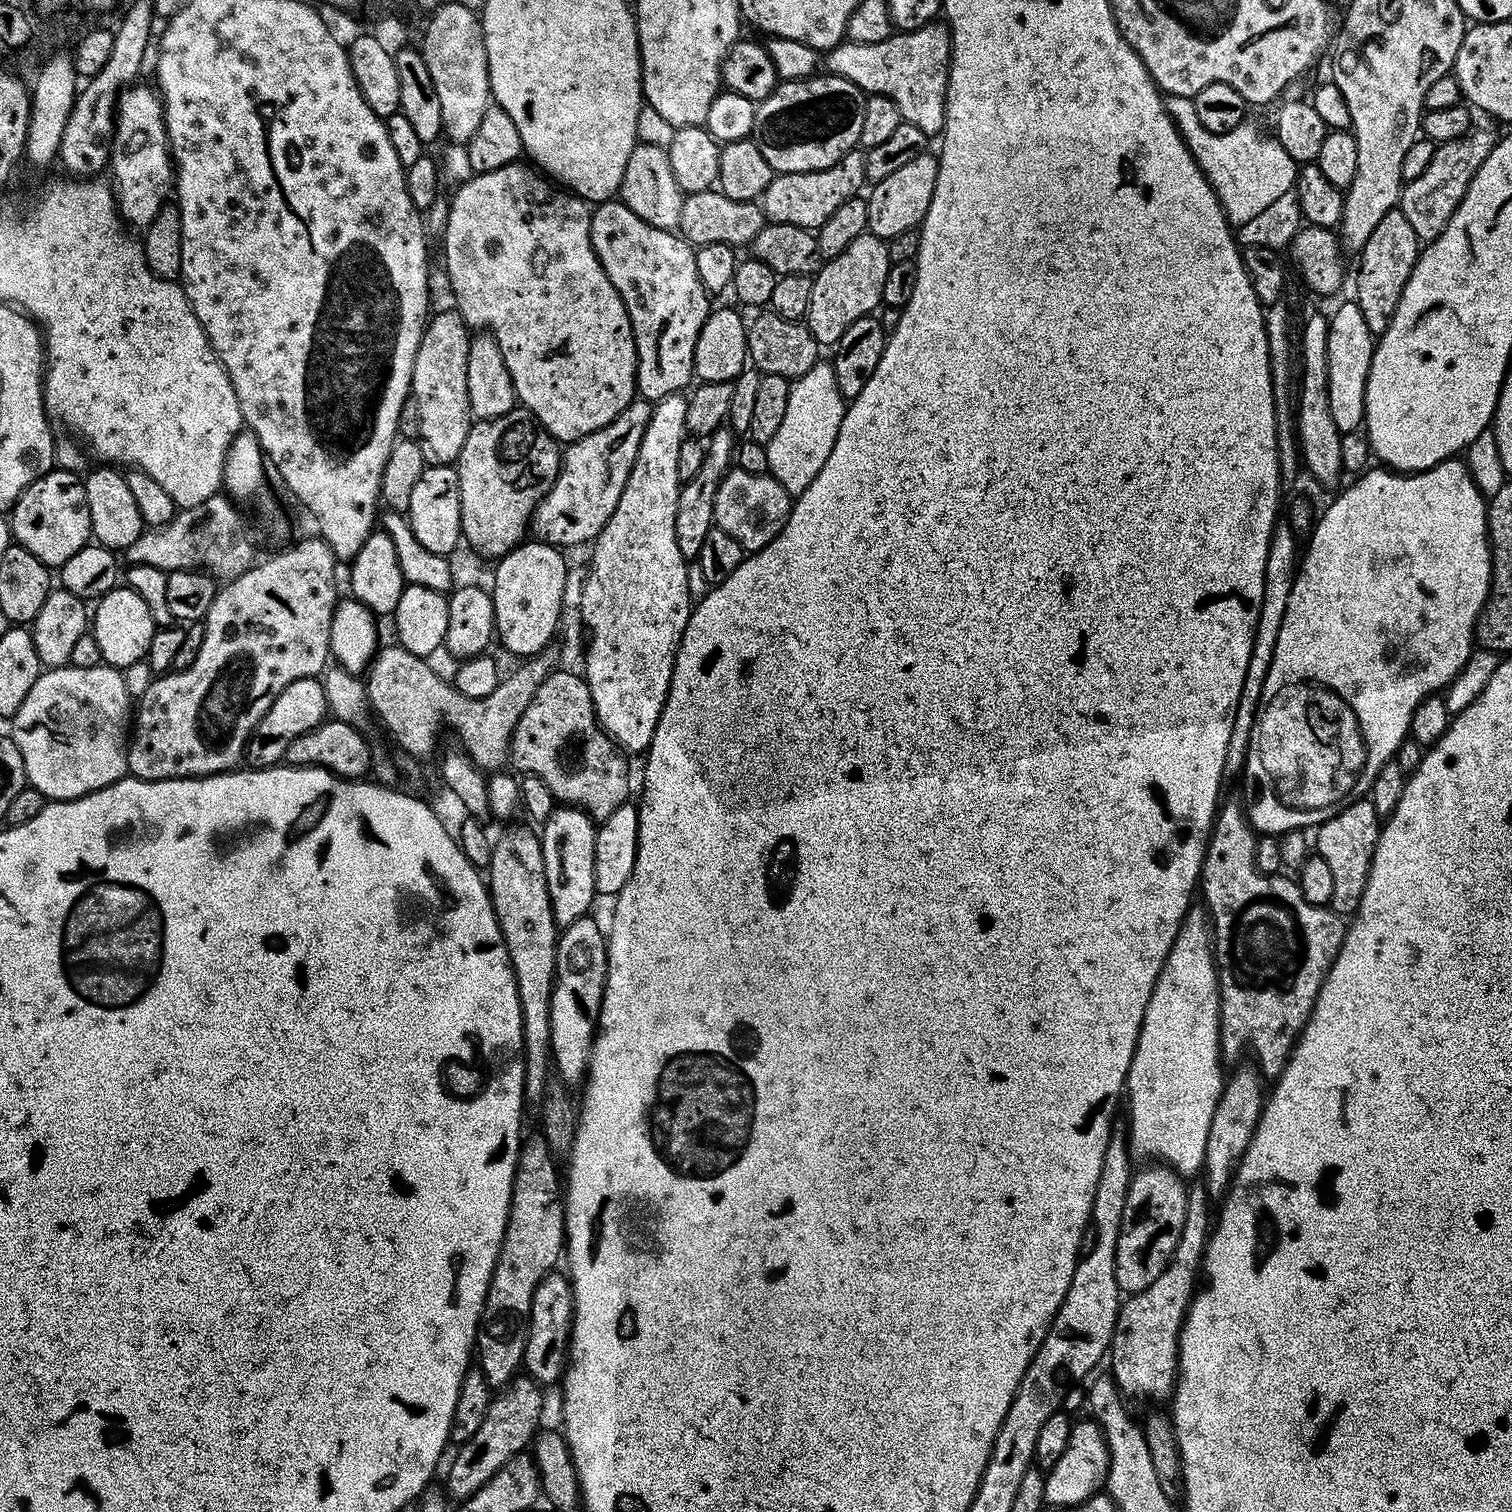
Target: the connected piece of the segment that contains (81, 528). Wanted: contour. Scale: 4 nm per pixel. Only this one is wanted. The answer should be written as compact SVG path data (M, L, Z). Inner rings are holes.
M53 470L44 476L39 476L21 496L16 499L10 509L10 532L15 543L22 545L38 562L47 564L49 569L58 570L71 558L78 554L92 540L92 527L90 526L90 506L86 506L86 490L83 479L75 476L72 470Z

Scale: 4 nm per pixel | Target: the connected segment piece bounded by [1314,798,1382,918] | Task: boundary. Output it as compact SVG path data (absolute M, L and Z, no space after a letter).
M1365 798L1346 806L1341 812L1334 814L1334 818L1330 818L1325 824L1321 824L1315 829L1315 851L1322 858L1326 858L1334 878L1334 894L1330 907L1339 916L1351 917L1362 902L1362 894L1366 890L1366 878L1370 874L1374 846L1380 837L1381 827L1382 817L1376 813L1374 806Z

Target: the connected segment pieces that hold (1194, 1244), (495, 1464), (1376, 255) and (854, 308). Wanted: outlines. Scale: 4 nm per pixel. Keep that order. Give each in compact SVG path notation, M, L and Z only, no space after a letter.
M1196 1178L1191 1183L1187 1185L1188 1205L1186 1222L1182 1222L1182 1238L1166 1270L1162 1270L1162 1274L1158 1274L1158 1278L1154 1278L1154 1282L1150 1282L1146 1290L1131 1293L1121 1303L1116 1319L1110 1349L1110 1375L1123 1395L1128 1398L1137 1396L1140 1400L1167 1401L1176 1387L1176 1368L1180 1365L1180 1331L1184 1325L1184 1316L1188 1313L1188 1306L1198 1288L1204 1245L1210 1235L1208 1191L1203 1179Z
M517 1374L505 1388L499 1389L493 1395L486 1410L486 1419L482 1426L478 1426L474 1438L455 1449L456 1457L448 1468L448 1484L446 1483L447 1495L453 1501L470 1498L470 1494L486 1486L486 1482L490 1482L490 1478L494 1478L494 1474L498 1474L498 1470L502 1470L502 1466L510 1462L510 1458L531 1445L536 1439L536 1433L542 1428L540 1419L544 1416L544 1392L545 1389L531 1376Z
M1399 206L1392 208L1390 214L1378 221L1378 227L1370 234L1366 246L1360 249L1354 303L1362 310L1362 318L1366 318L1366 326L1372 331L1373 337L1379 338L1390 326L1394 310L1402 298L1402 290L1406 290L1406 282L1421 251L1422 241L1414 234L1406 214L1402 214Z
M870 231L863 232L842 254L833 260L824 260L818 271L812 276L810 306L806 323L808 329L821 346L835 346L846 334L850 322L875 313L882 304L882 285L892 265L888 257L888 246L879 236Z

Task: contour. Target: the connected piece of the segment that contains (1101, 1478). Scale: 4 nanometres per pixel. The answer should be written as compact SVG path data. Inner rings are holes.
M1092 1418L1077 1419L1070 1430L1070 1442L1066 1442L1066 1450L1062 1458L1053 1468L1047 1469L1045 1505L1053 1504L1056 1508L1071 1510L1075 1504L1084 1504L1090 1497L1097 1495L1105 1487L1107 1471L1110 1470L1110 1450L1100 1425Z

